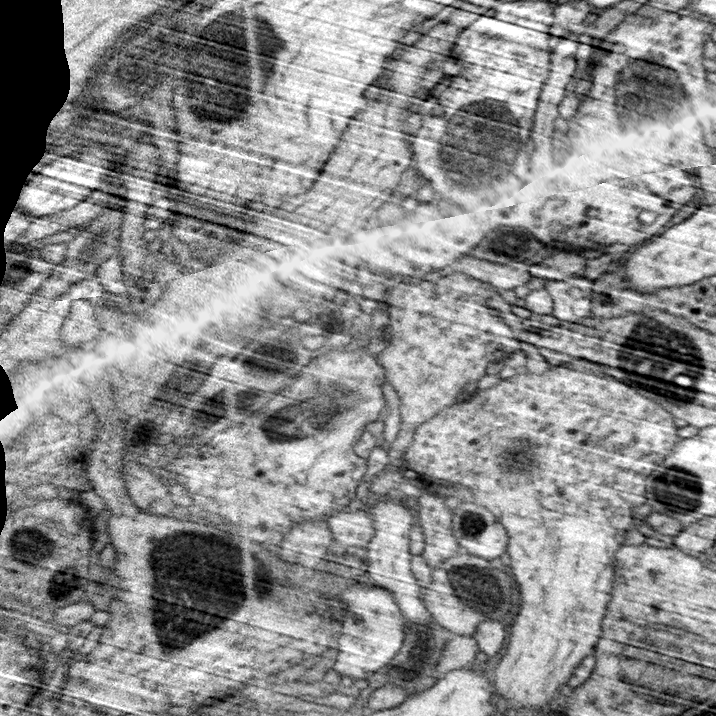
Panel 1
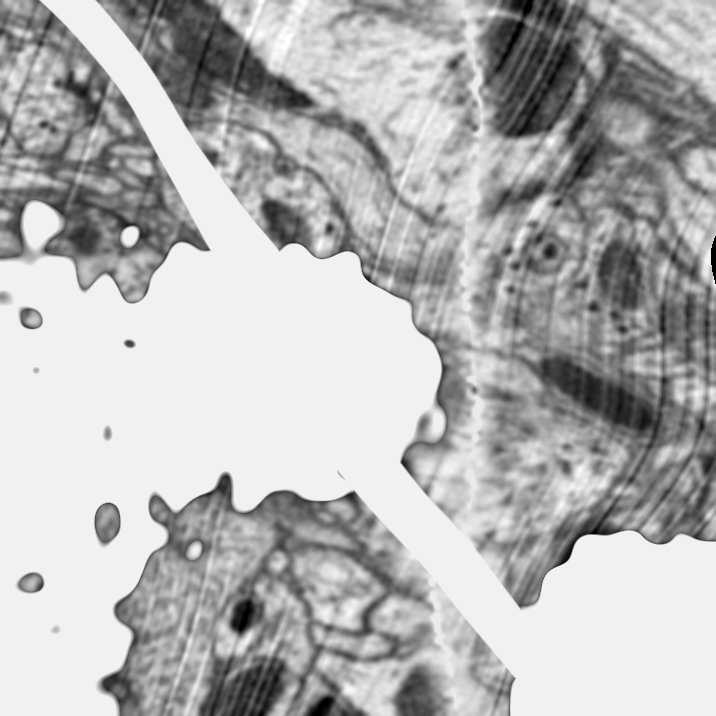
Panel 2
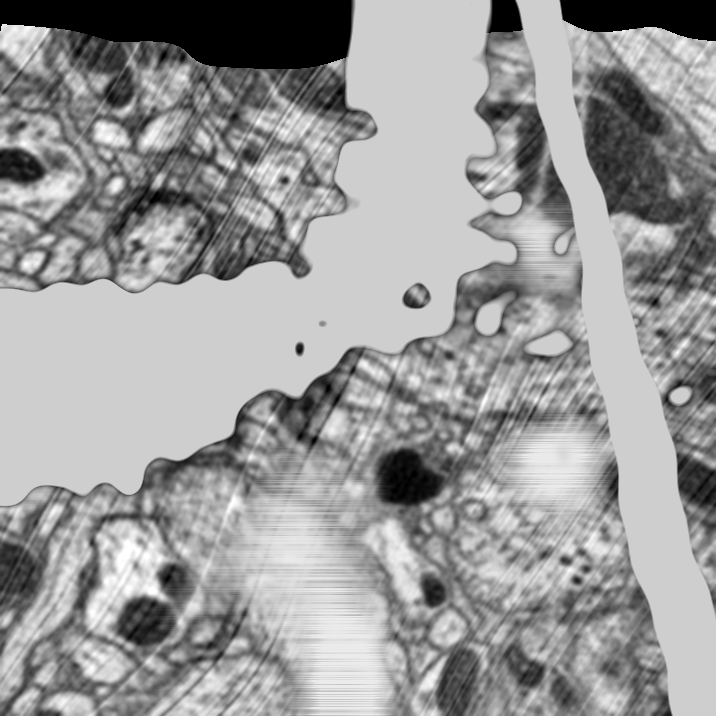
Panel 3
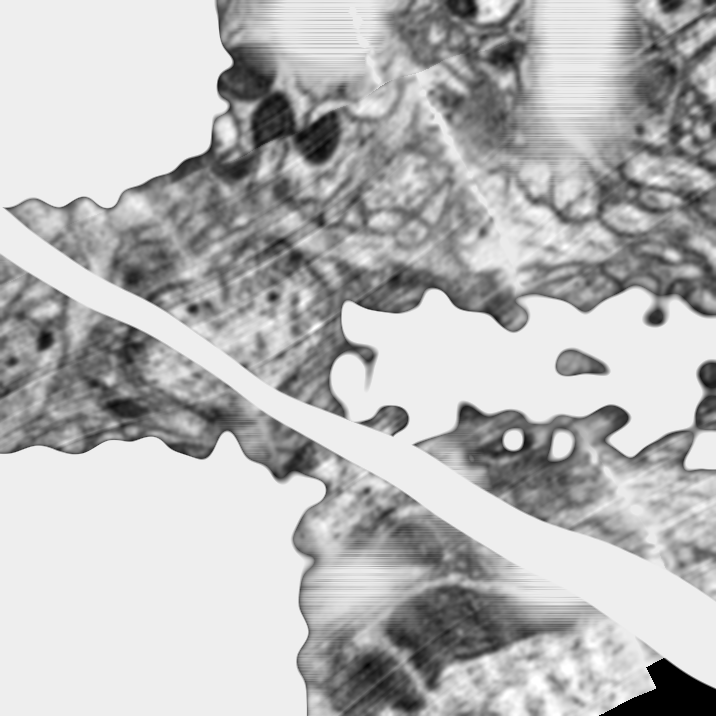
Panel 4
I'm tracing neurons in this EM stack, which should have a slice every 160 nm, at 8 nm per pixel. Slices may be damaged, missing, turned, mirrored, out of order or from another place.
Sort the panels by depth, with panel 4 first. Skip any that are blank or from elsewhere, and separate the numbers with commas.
4, 3, 2, 1

